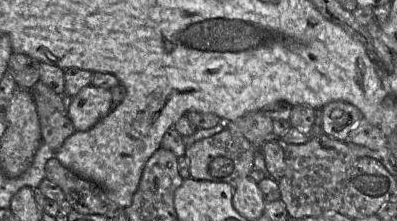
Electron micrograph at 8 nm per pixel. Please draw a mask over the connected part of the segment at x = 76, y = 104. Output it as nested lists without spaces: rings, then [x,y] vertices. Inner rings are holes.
[[[90,84],[70,97],[67,115],[76,131],[88,131],[113,109],[111,91]]]

